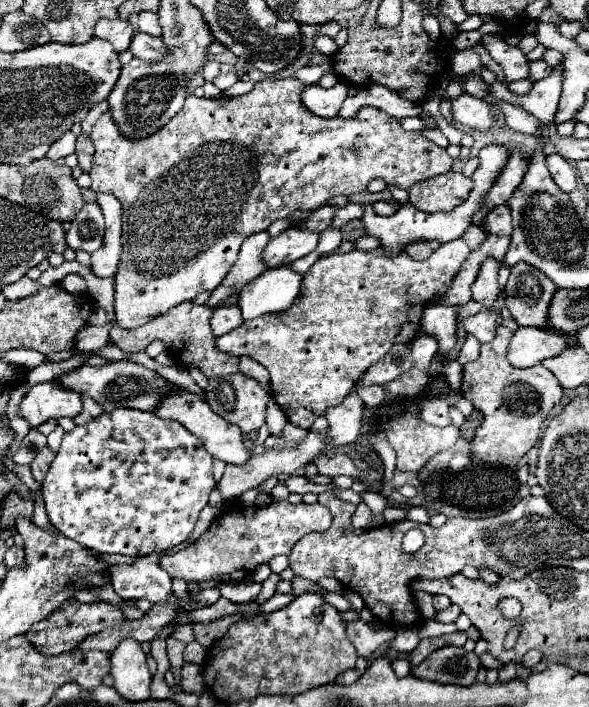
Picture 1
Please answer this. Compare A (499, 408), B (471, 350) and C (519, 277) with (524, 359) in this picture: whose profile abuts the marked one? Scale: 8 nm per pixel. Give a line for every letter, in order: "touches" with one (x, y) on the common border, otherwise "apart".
A: touches (514, 365)
B: apart
C: touches (536, 327)

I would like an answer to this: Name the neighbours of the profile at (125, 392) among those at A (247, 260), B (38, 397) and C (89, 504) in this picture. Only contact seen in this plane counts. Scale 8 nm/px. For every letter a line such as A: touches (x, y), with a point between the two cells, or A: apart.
A: apart
B: touches (64, 388)
C: touches (127, 408)

